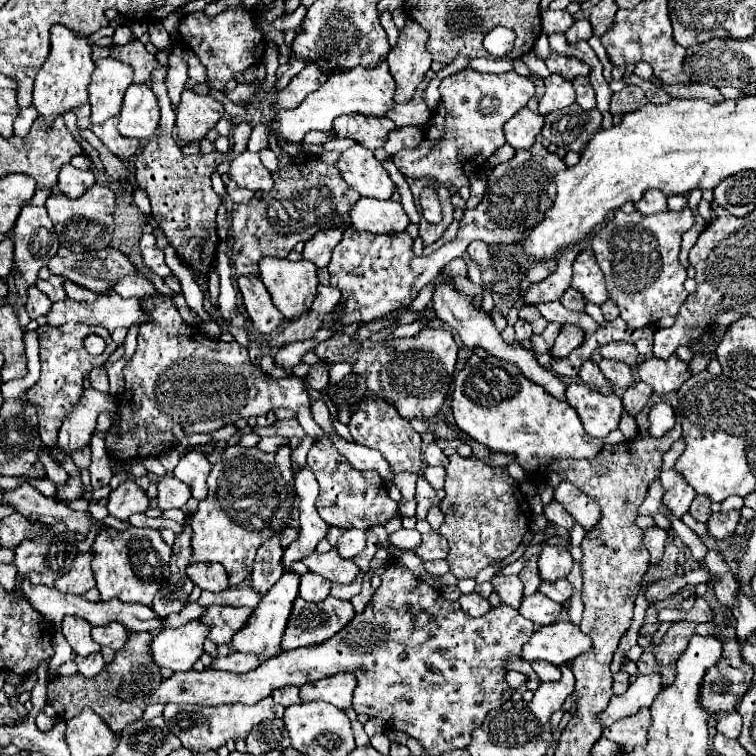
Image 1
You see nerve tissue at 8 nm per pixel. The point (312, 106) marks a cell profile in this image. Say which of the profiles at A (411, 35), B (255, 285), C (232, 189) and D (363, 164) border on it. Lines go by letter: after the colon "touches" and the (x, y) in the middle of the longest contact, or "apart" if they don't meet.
A: touches (393, 80)
B: apart
C: apart
D: apart

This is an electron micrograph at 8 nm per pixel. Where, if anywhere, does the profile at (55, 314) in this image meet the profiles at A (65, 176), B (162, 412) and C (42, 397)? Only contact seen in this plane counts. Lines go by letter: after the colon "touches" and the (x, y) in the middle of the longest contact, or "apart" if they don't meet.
A: apart
B: touches (145, 311)
C: touches (82, 323)

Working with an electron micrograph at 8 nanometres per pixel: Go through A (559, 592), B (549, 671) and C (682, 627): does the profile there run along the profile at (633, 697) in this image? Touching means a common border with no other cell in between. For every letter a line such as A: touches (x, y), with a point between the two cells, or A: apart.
A: apart
B: apart
C: touches (652, 672)

